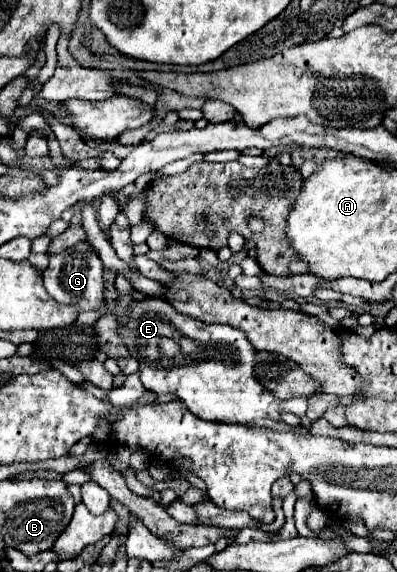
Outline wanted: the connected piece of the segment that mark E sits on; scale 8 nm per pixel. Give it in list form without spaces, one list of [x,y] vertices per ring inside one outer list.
[[[148,297],[130,309],[120,323],[120,331],[132,357],[140,363],[140,379],[146,391],[154,395],[176,395],[200,419],[248,425],[256,419],[282,421],[282,413],[306,415],[306,397],[278,399],[256,381],[256,349],[252,349],[240,329],[204,325],[202,321],[178,313],[168,301]]]

